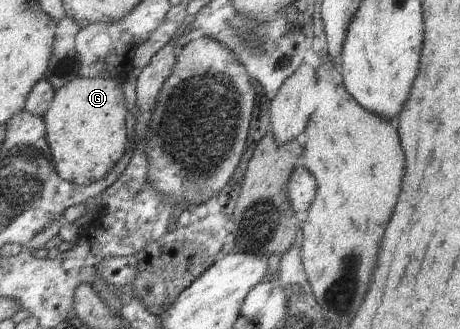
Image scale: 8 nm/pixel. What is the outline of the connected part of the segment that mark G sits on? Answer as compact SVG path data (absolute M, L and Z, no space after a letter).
M80 75L57 90L50 109L43 115L56 169L70 183L85 186L98 182L122 159L128 143L128 108L121 85L112 78Z

